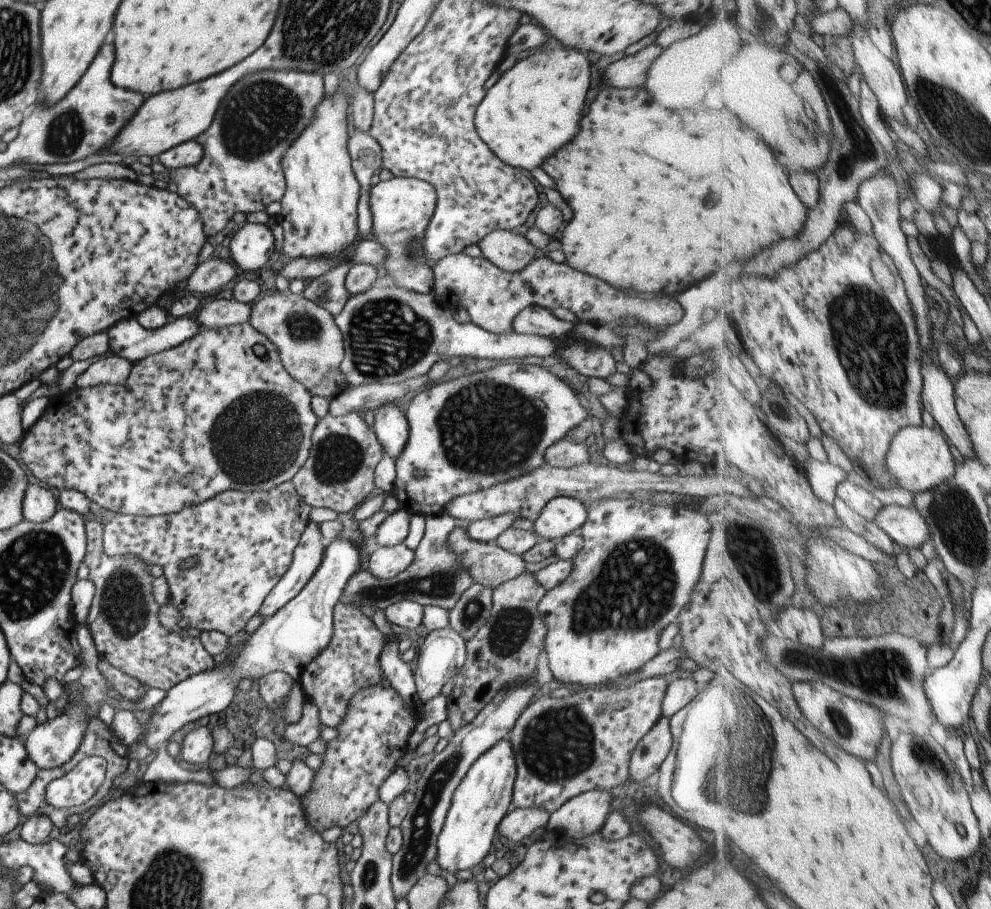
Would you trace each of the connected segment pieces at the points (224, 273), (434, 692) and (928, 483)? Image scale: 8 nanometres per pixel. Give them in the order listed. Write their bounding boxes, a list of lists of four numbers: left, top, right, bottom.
[[185,257,236,294],[413,626,465,704],[889,425,958,495]]

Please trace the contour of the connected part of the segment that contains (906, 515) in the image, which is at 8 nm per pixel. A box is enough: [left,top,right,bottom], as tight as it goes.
[876,505,932,550]

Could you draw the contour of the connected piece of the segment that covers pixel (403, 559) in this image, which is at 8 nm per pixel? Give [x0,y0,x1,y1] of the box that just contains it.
[368,543,415,579]

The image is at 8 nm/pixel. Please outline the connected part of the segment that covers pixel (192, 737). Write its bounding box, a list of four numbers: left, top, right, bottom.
[178,726,214,769]

